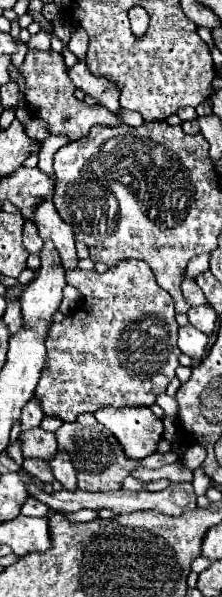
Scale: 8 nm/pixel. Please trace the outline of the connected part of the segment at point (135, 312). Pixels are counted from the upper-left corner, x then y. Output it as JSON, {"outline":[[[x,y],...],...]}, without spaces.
{"outline":[[[122,260],[104,274],[80,268],[67,270],[65,279],[67,284],[82,292],[86,312],[70,314],[48,330],[44,342],[46,366],[36,386],[42,412],[62,422],[74,422],[78,414],[94,412],[102,406],[152,406],[156,396],[166,392],[166,386],[174,378],[180,356],[180,348],[176,346],[178,322],[174,320],[174,302],[170,294],[156,284],[150,266],[140,260]]]}

